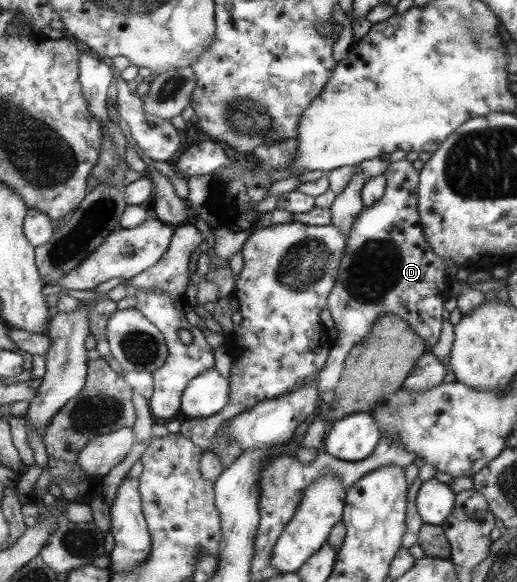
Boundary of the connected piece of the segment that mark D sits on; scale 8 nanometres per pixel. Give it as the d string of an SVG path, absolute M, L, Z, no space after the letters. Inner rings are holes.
M401 159L388 161L382 172L386 180L382 197L369 208L364 209L355 219L354 226L351 227L350 236L346 237L345 254L342 256L342 263L338 267L338 277L335 285L331 288L330 296L327 297L327 310L333 319L337 337L334 348L331 348L330 356L326 359L323 368L318 372L318 398L316 415L317 417L310 424L307 433L301 443L305 448L321 449L325 438L325 422L321 419L324 410L323 392L334 390L335 385L341 378L346 356L355 344L361 342L363 338L369 336L372 324L381 314L395 314L402 320L410 324L410 328L418 334L425 342L426 346L433 346L438 341L442 328L443 318L441 314L441 298L445 300L445 260L431 250L426 244L425 233L422 231L421 219L417 210L417 172L411 168L411 162Z

